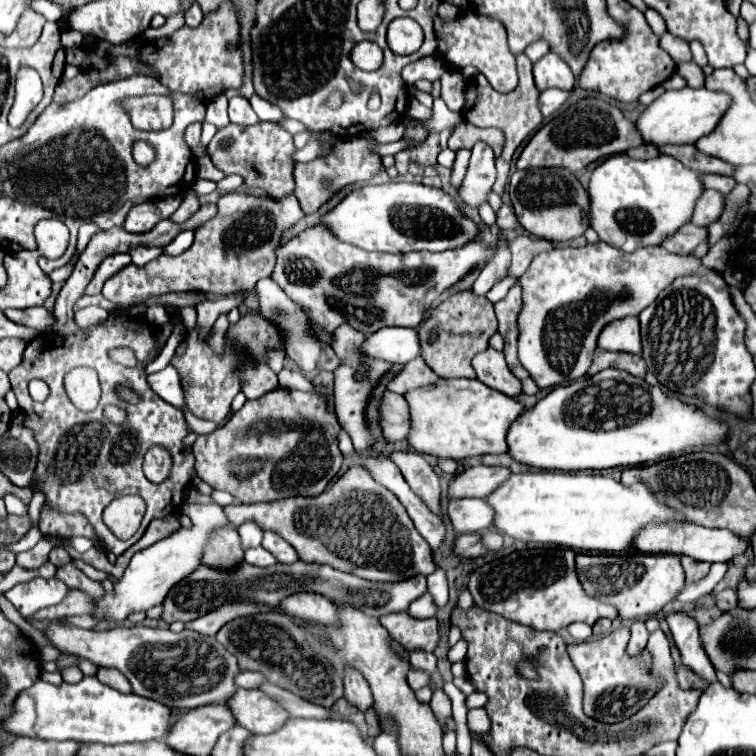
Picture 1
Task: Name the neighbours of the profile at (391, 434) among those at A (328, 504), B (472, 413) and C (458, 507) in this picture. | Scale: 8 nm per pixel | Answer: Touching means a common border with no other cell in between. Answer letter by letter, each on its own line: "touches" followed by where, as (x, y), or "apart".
A: apart
B: touches (409, 417)
C: apart

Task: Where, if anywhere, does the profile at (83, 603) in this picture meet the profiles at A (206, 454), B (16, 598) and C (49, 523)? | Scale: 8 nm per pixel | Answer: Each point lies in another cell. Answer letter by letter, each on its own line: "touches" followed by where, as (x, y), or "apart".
A: apart
B: touches (51, 605)
C: apart

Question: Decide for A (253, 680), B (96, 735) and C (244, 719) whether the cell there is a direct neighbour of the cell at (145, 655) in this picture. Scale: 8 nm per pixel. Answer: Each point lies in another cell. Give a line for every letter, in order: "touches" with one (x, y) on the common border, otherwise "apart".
A: touches (234, 680)
B: touches (152, 699)
C: touches (230, 695)

